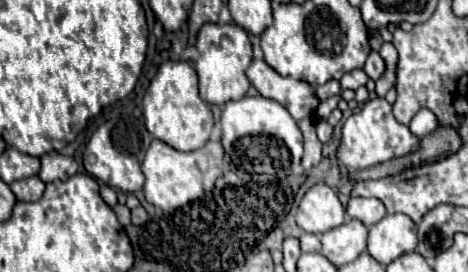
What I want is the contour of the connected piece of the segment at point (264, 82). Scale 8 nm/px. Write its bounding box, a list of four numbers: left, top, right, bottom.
[246,60,320,122]

